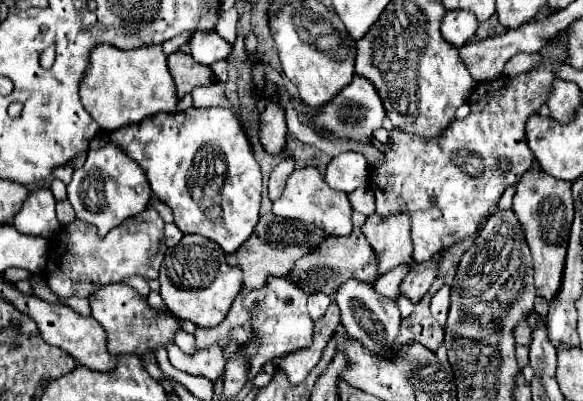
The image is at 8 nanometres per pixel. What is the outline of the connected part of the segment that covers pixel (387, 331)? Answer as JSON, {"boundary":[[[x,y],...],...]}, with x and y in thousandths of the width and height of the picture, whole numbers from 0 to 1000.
{"boundary":[[[595,701],[578,731],[575,751],[585,771],[585,805],[592,825],[612,845],[626,870],[633,870],[647,890],[678,890],[678,845],[684,835],[688,786],[681,771],[681,756],[660,741],[647,741],[643,721],[619,701]]]}

